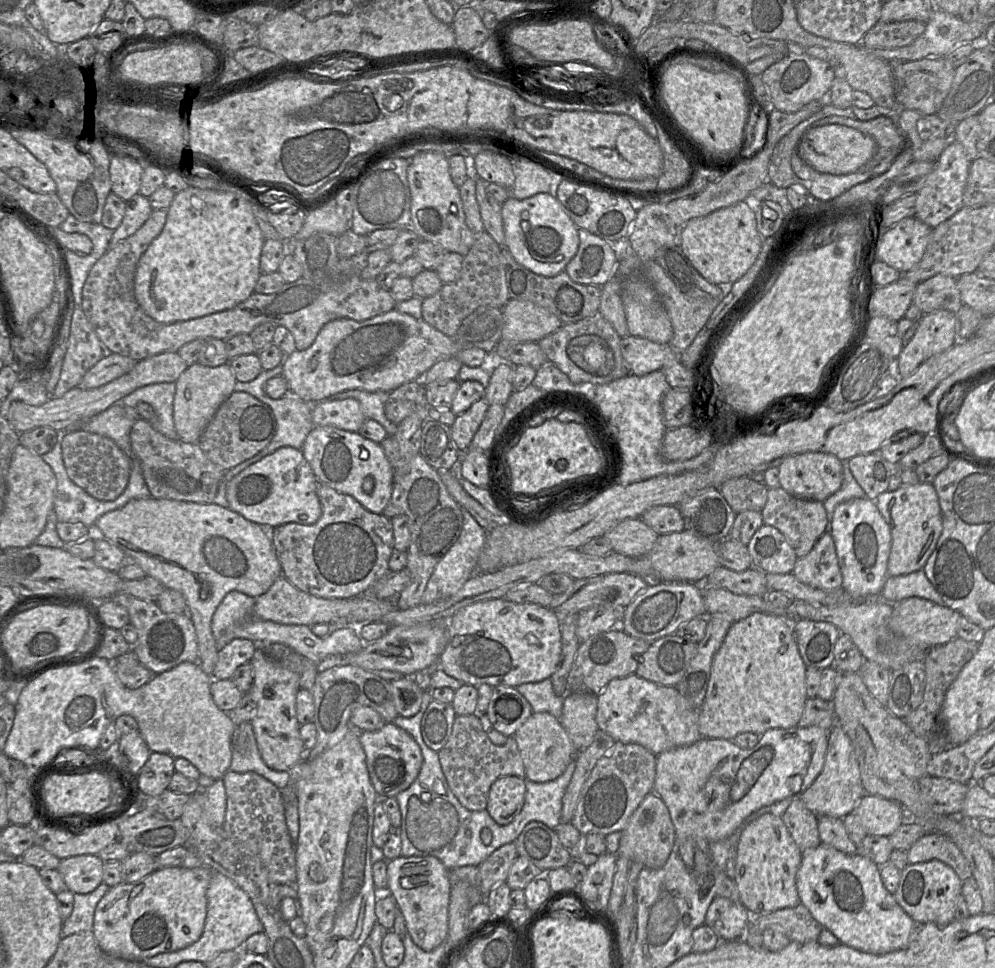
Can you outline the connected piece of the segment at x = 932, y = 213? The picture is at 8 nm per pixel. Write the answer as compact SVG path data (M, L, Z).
M954 140L934 162L934 167L921 189L915 193L915 215L927 226L934 228L953 216L963 207L963 192L968 177L971 161L968 159L963 146Z

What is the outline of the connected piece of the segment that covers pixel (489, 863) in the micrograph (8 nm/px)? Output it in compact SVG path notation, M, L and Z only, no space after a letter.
M508 843L496 849L478 866L479 889L482 894L487 895L493 887L506 881L517 856L515 844Z

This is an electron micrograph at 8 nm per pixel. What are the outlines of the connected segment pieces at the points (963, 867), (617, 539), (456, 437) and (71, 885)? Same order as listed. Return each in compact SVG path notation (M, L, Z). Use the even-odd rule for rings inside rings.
M938 832L925 834L913 844L907 854L908 865L936 859L950 866L962 881L972 876L971 867L958 846Z
M630 518L621 521L603 536L611 544L613 552L639 558L650 552L659 535L640 518Z
M482 398L474 402L467 411L456 416L455 422L451 426L451 432L453 441L460 452L468 450L489 406L488 402Z
M82 854L60 859L57 870L67 889L73 893L88 894L102 882L104 861L97 855Z

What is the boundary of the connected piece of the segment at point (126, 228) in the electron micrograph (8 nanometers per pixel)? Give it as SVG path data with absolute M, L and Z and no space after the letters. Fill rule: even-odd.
M135 194L125 201L125 214L119 227L114 230L108 244L108 249L113 249L120 241L133 235L150 217L152 207L148 198Z

